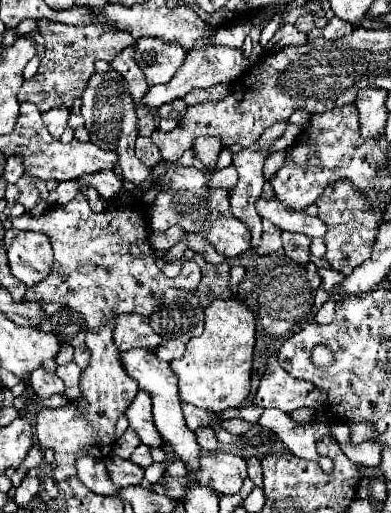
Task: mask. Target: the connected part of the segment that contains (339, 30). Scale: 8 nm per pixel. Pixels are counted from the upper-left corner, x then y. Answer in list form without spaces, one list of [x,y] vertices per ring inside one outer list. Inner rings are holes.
[[[334,17],[324,29],[314,29],[314,31],[310,31],[306,37],[308,37],[308,41],[312,41],[312,39],[316,39],[316,37],[324,37],[324,39],[332,39],[332,41],[334,41],[334,39],[340,39],[340,37],[344,37],[344,35],[350,35],[352,31],[354,31],[354,27],[352,27],[350,23]]]

